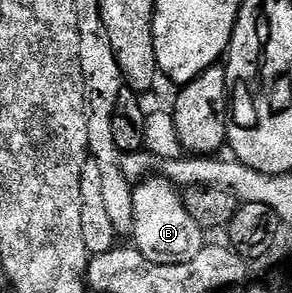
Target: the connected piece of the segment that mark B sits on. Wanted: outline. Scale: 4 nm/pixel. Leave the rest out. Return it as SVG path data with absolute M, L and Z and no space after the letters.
M146 177L133 187L133 233L132 246L147 257L147 261L155 261L159 265L179 265L183 261L191 261L195 253L206 246L206 232L187 213L182 192L164 177Z

